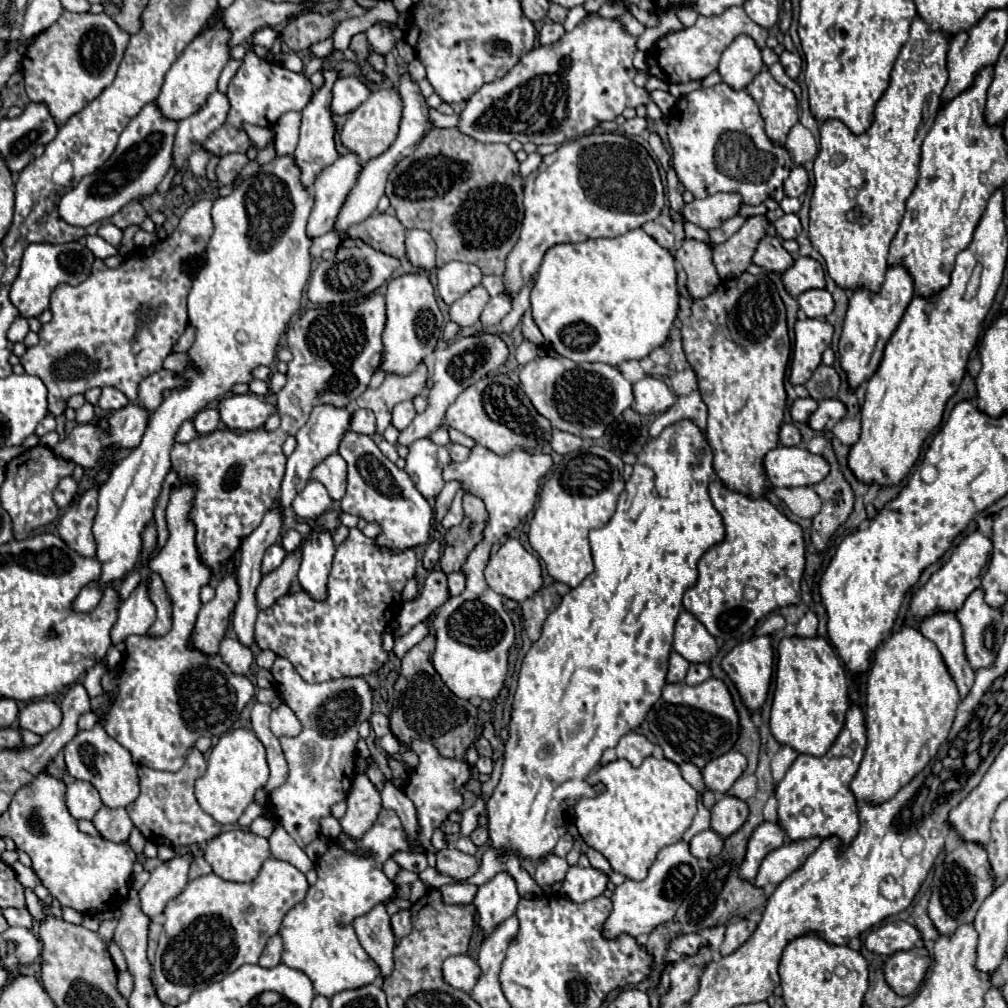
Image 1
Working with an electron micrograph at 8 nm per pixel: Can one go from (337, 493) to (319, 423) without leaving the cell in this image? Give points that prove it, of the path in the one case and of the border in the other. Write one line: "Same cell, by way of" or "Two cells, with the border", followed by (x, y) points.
Two cells, with the border (311, 479), (312, 470), (318, 464), (320, 464), (320, 462), (322, 462), (324, 458), (327, 458), (330, 454), (335, 454), (336, 452), (338, 452)

